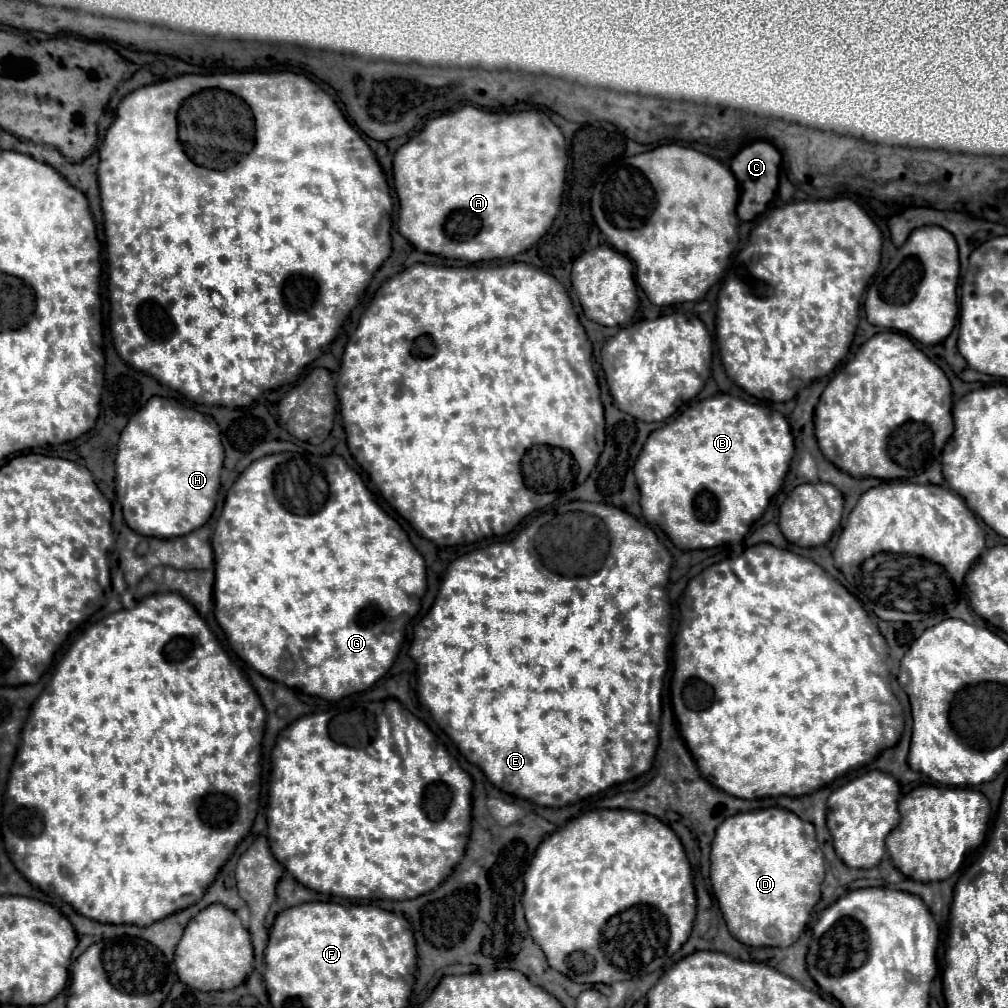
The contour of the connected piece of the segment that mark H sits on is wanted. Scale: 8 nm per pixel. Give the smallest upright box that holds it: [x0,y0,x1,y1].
[116,397,224,539]

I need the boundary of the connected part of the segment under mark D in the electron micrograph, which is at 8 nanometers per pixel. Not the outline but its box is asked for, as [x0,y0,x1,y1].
[710,807,824,947]

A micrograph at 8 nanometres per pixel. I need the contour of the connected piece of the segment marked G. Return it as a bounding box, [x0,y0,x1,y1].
[212,453,426,701]

